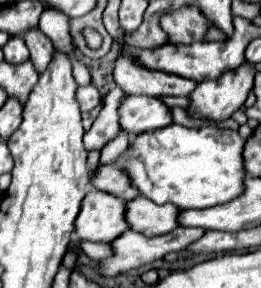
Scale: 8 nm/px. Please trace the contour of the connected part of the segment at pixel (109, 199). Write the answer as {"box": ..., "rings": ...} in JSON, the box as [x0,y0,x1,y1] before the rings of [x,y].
{"box":[75,190,129,242],"rings":[[[97,190],[89,192],[75,220],[77,236],[91,242],[113,242],[117,236],[129,230],[125,220],[125,206],[127,202],[113,194]]]}

